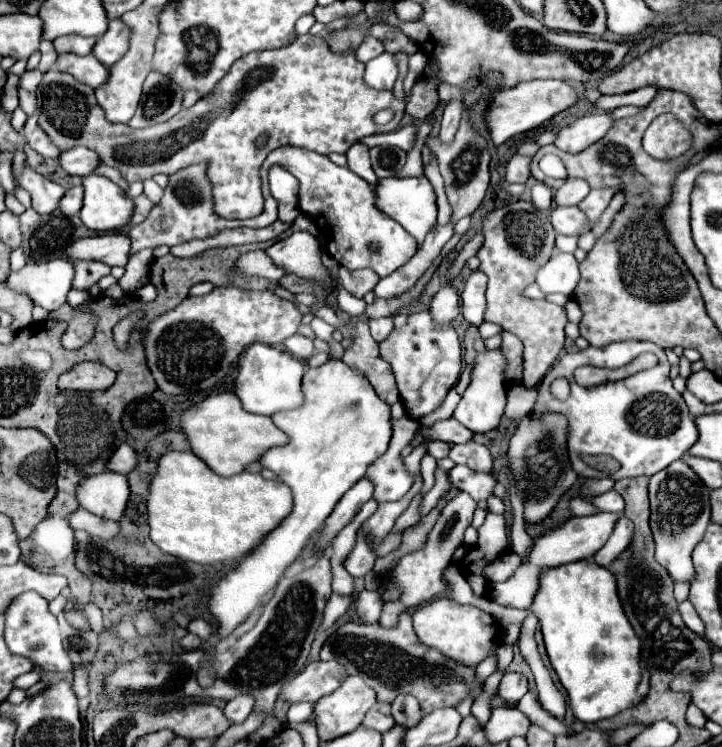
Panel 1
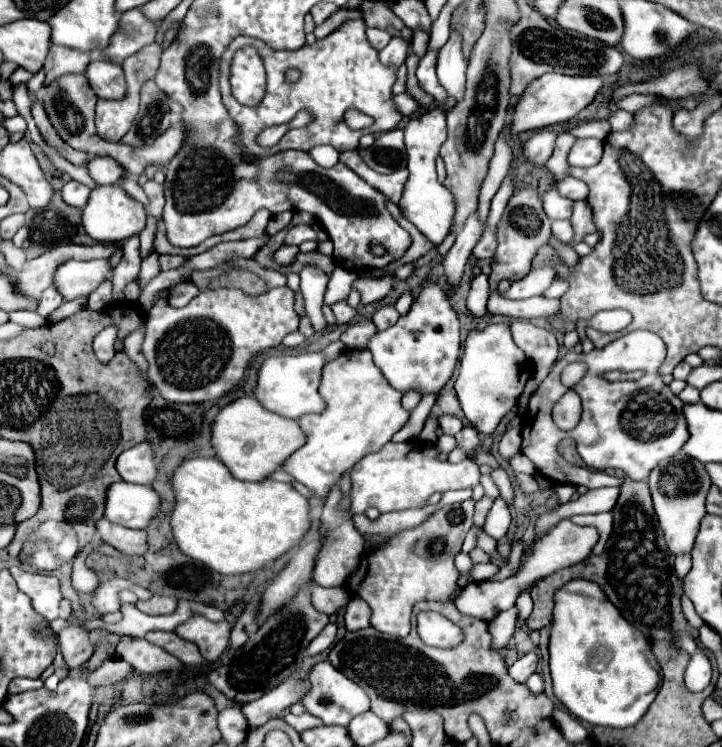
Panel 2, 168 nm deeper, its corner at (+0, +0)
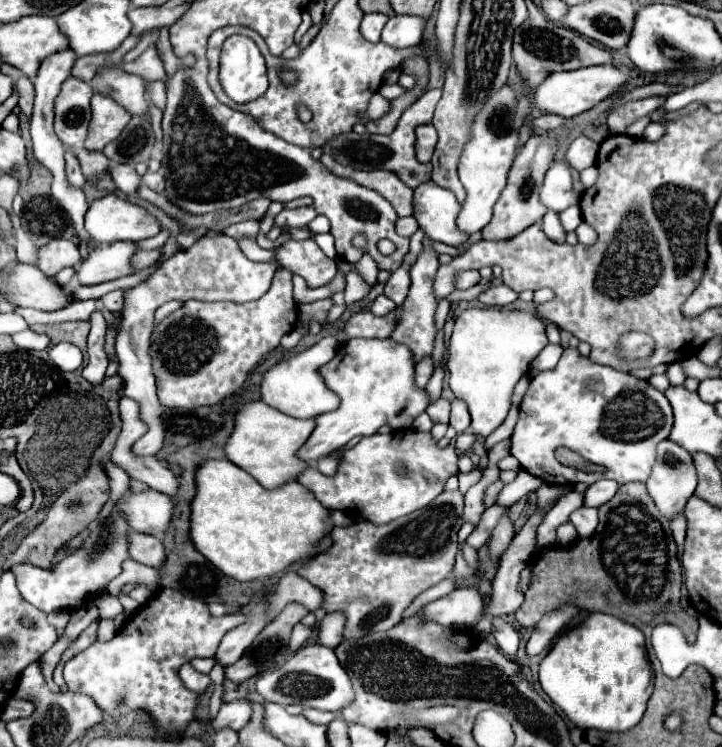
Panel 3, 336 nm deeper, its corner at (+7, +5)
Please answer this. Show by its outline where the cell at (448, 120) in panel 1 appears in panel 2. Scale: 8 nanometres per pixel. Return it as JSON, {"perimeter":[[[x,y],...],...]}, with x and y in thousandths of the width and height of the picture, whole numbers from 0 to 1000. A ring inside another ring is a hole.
{"perimeter":[[[625,46],[622,56],[608,67],[605,104],[619,126],[630,131],[630,137],[644,126],[644,94],[647,83],[639,72],[639,51],[633,46]]]}

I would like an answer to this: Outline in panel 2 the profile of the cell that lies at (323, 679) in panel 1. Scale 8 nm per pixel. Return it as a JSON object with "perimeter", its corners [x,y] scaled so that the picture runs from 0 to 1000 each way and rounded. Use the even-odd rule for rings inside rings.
{"perimeter":[[[400,908],[350,942],[337,942],[337,956],[345,972],[364,972],[370,964],[384,961],[392,950],[400,950],[409,940],[417,940],[422,932],[422,908]]]}

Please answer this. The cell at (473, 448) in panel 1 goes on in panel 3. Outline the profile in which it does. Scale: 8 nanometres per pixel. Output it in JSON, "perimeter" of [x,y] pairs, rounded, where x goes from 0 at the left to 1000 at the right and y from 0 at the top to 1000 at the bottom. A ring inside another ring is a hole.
{"perimeter":[[[629,534],[626,537],[626,556],[623,556],[623,569],[634,577],[634,580],[643,580],[648,572],[651,572],[651,553],[648,553],[648,545],[640,534]]]}

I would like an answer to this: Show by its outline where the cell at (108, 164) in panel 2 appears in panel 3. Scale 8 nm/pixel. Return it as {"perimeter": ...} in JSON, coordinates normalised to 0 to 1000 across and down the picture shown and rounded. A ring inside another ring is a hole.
{"perimeter":[[[169,218],[169,221],[155,221],[152,224],[152,237],[158,242],[158,248],[175,258],[175,261],[186,261],[191,256],[191,250],[197,248],[197,237],[186,229],[183,221]]]}

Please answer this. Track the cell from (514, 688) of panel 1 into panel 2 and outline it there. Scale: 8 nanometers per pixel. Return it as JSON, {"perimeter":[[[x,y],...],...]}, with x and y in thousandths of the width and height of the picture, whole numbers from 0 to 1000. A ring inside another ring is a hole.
{"perimeter":[[[733,873],[733,876],[727,876],[724,881],[719,881],[719,884],[705,894],[705,905],[708,905],[713,913],[727,916],[730,908],[741,900],[741,894],[744,894],[744,878],[741,878],[738,873]]]}

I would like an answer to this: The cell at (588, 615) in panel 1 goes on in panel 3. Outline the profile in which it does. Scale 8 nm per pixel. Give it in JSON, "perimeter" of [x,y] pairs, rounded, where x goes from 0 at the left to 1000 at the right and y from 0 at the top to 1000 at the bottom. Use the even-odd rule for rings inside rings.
{"perimeter":[[[820,821],[803,839],[778,850],[753,880],[748,901],[753,928],[806,979],[870,979],[889,963],[906,922],[906,896],[889,845],[837,821]]]}

